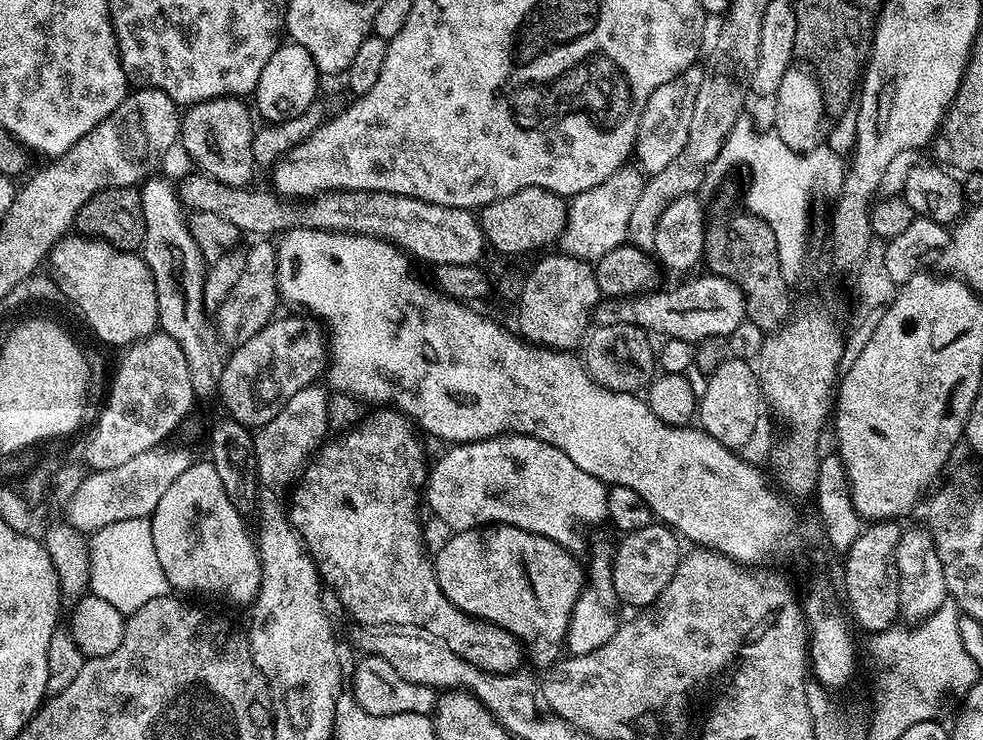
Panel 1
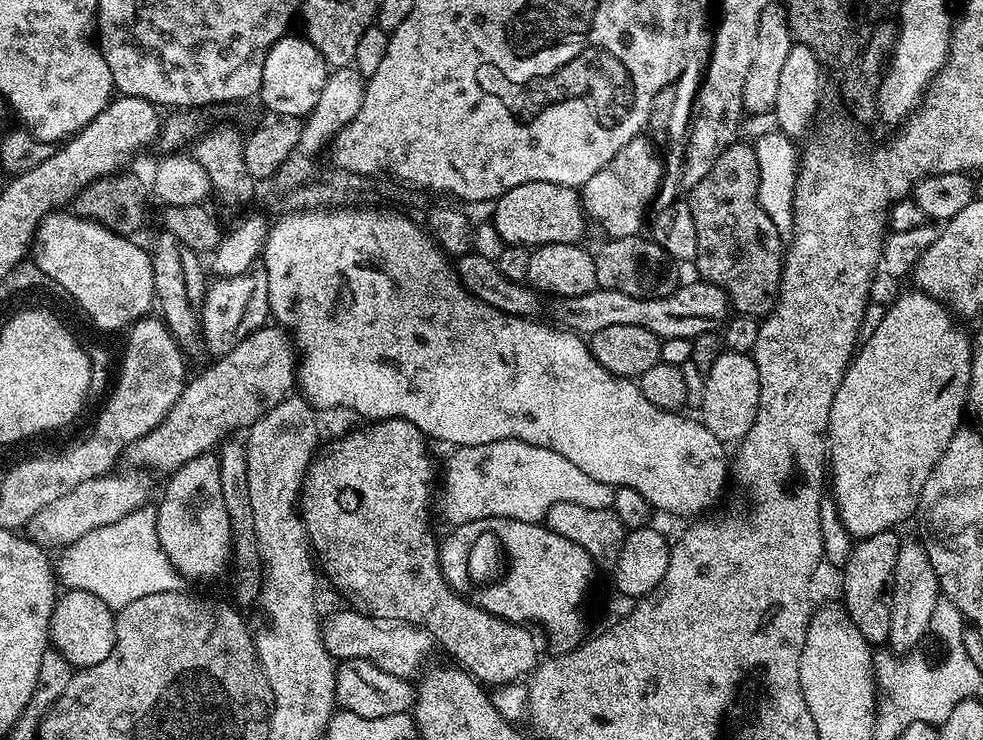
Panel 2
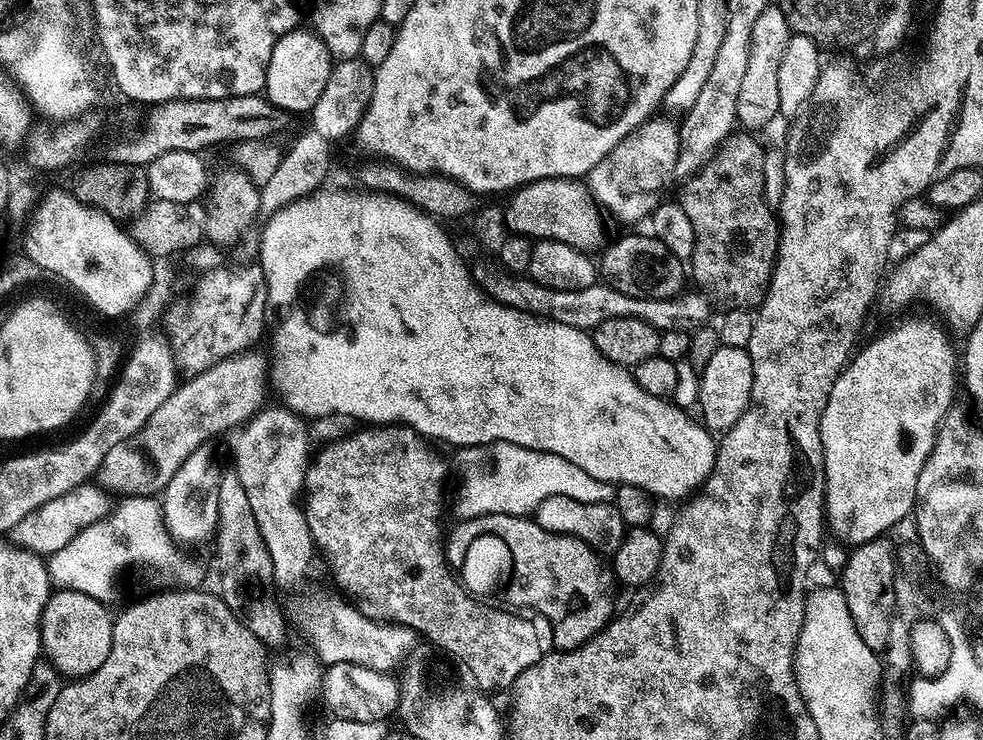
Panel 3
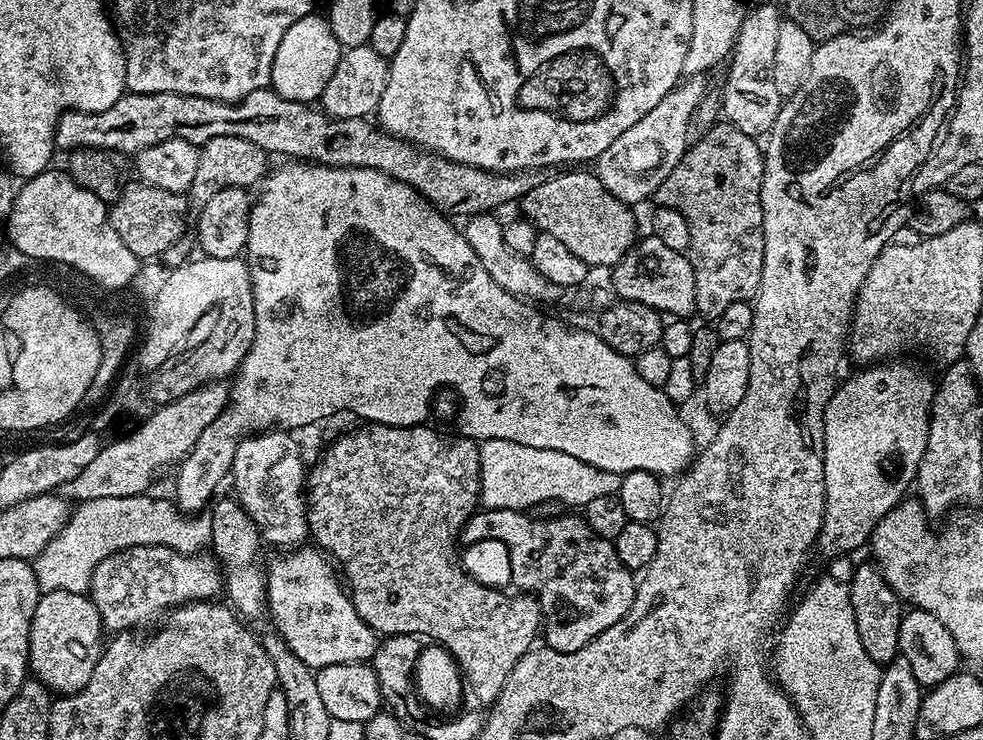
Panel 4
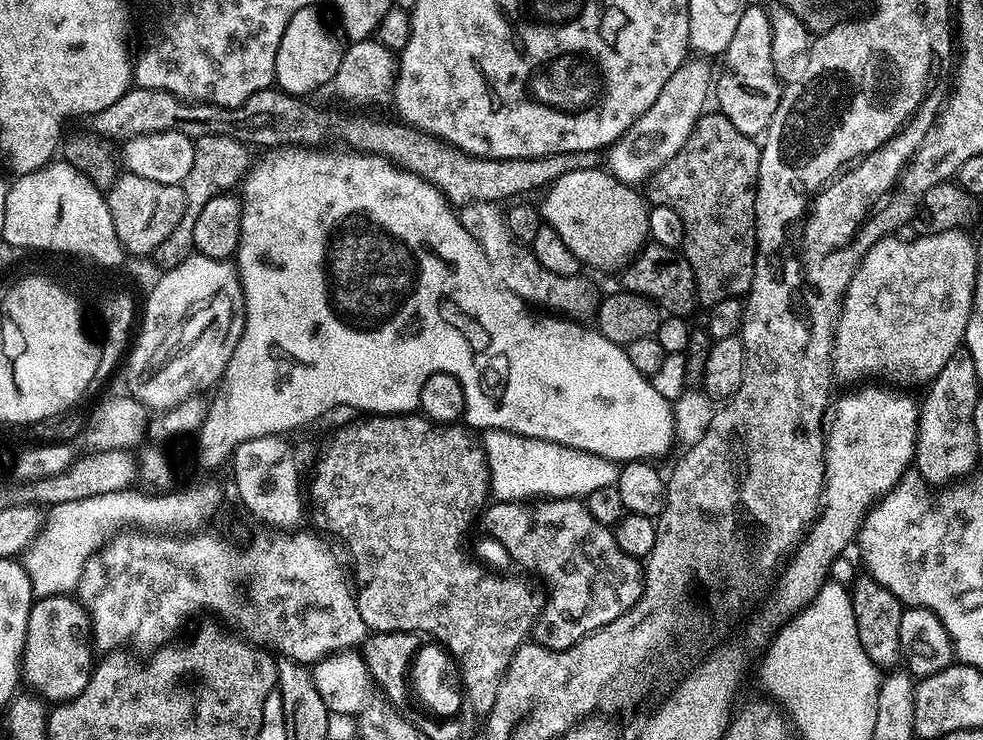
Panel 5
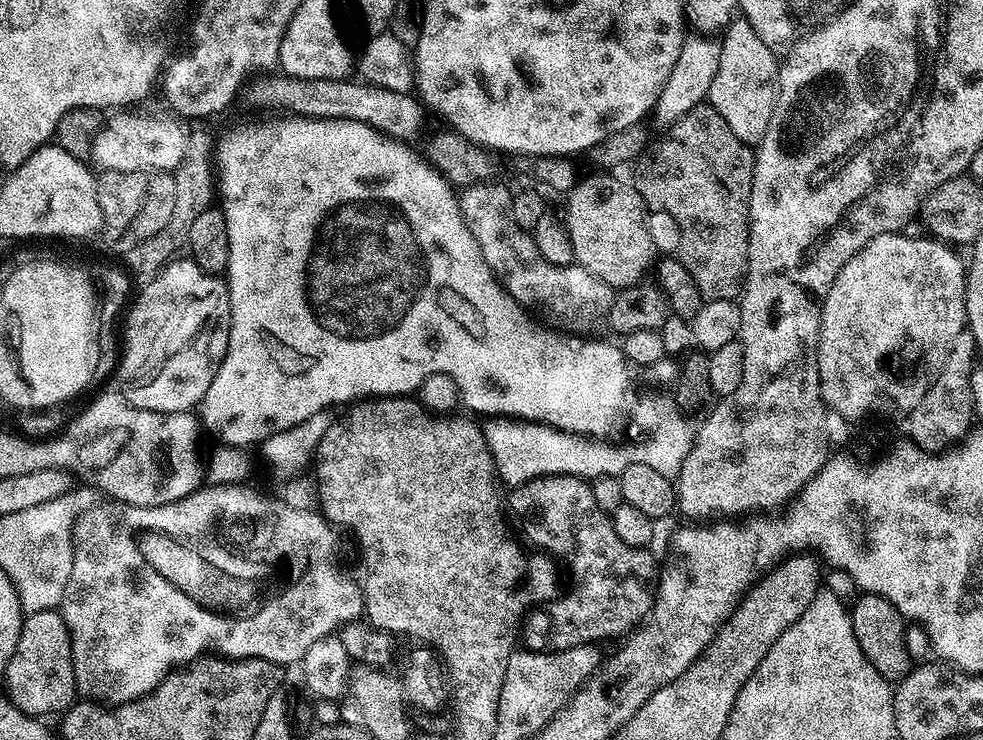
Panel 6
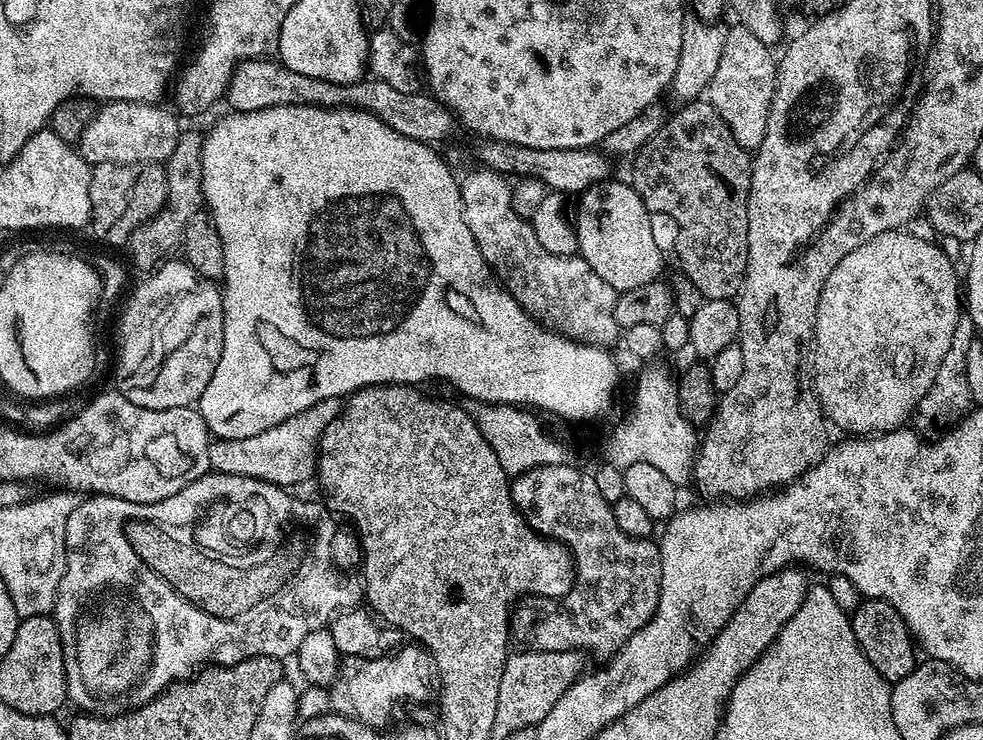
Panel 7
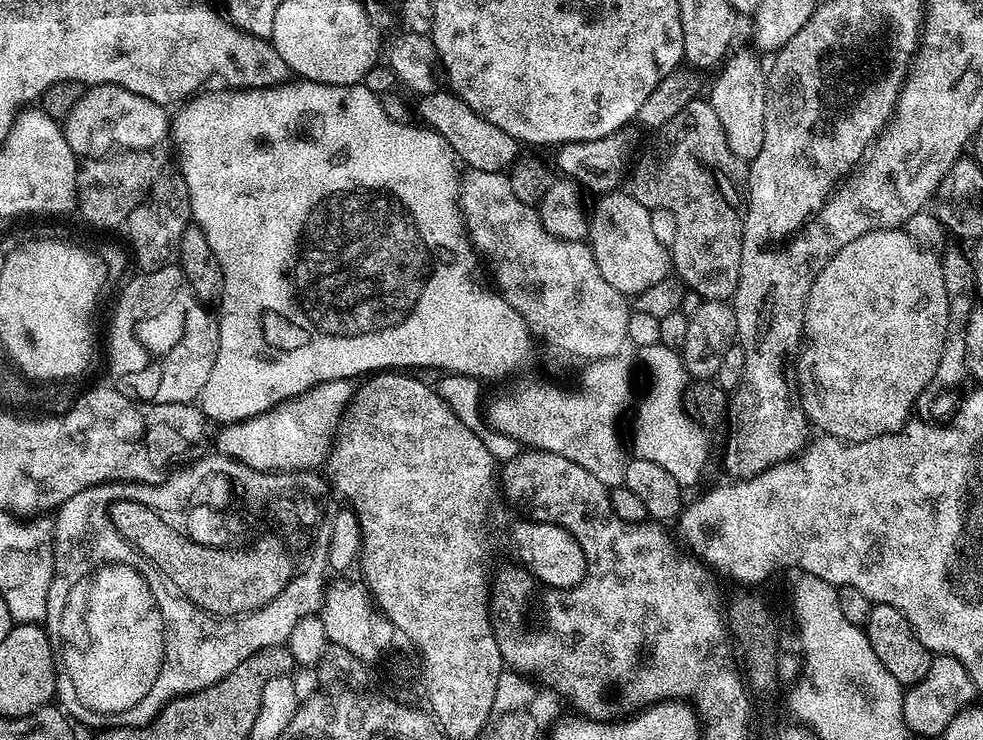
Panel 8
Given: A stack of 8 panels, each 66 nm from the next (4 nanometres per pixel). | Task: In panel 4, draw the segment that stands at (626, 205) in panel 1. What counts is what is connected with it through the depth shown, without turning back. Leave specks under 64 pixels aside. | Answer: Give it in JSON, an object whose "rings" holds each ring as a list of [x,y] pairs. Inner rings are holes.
{"rings":[[[688,78],[672,87],[670,92],[650,110],[630,130],[618,134],[606,150],[596,157],[594,171],[596,177],[610,190],[610,194],[617,196],[629,206],[636,206],[639,200],[655,197],[657,186],[678,166],[690,147],[688,128],[693,127],[692,116],[696,112],[698,102],[706,94],[706,88],[700,78]]]}

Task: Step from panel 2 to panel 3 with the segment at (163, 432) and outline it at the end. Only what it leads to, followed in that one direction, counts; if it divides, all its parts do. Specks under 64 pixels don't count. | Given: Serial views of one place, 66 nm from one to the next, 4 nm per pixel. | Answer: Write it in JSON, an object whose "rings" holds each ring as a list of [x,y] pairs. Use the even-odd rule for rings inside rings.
{"rings":[[[245,350],[239,356],[231,356],[210,366],[197,376],[187,377],[173,390],[170,398],[150,414],[142,430],[112,447],[110,454],[102,458],[95,483],[109,494],[117,492],[120,498],[155,497],[163,493],[178,466],[182,466],[198,446],[215,441],[215,436],[223,432],[239,429],[265,407],[264,384],[266,388],[266,360],[256,350]]]}

